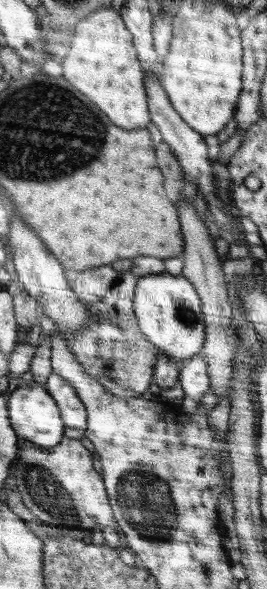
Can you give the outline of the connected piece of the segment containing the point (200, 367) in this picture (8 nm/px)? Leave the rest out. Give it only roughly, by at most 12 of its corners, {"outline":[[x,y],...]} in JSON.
{"outline":[[202,356],[183,362],[180,380],[185,397],[198,401],[209,391]]}

